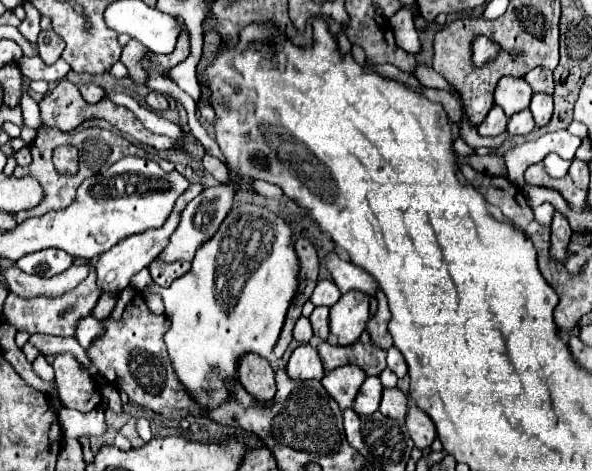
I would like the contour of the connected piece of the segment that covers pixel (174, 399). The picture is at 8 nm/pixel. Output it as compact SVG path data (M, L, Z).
M127 286L123 292L119 292L113 312L103 320L105 332L97 336L85 352L91 364L99 370L99 376L117 390L129 394L129 400L147 406L165 418L181 420L189 414L199 416L201 408L185 392L167 358L167 348L163 344L163 334L167 328L167 316L155 316L147 308L143 294Z

